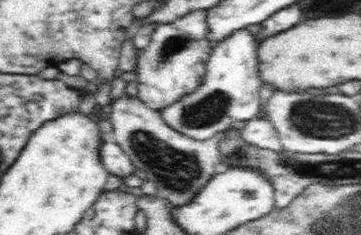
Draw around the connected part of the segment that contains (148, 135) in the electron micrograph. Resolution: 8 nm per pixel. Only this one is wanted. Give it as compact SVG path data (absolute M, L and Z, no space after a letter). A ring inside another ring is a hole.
M124 94L112 103L112 108L112 131L107 139L123 148L136 171L144 179L153 181L157 195L172 207L190 204L219 169L224 168L218 147L226 131L205 141L187 137L167 125L160 113L148 109L138 97L127 98Z

